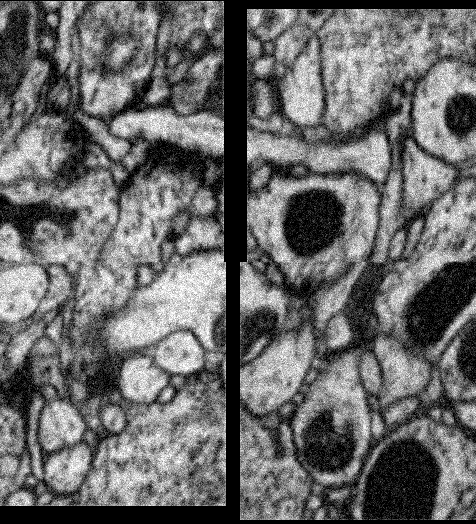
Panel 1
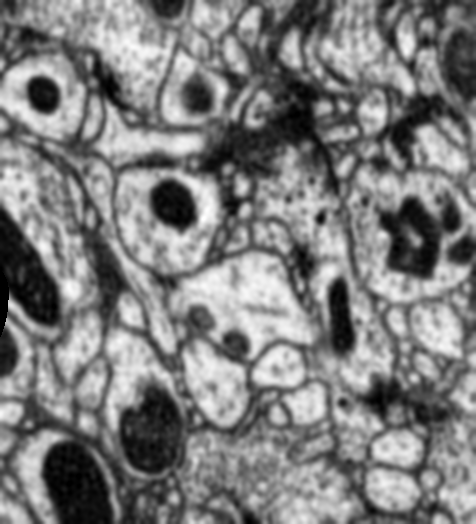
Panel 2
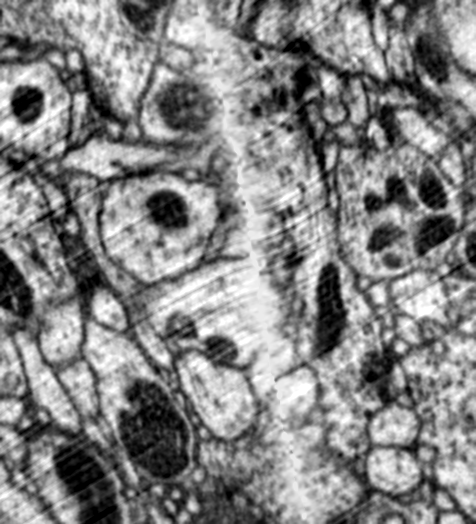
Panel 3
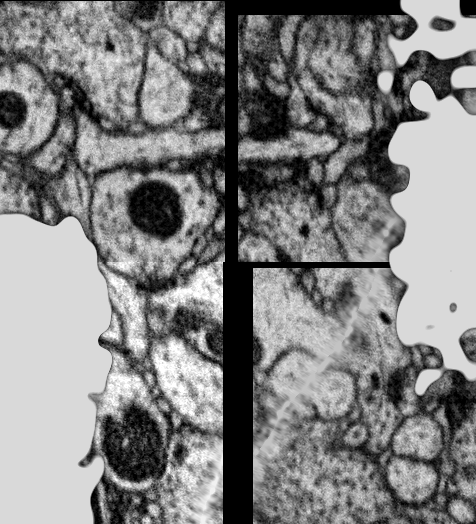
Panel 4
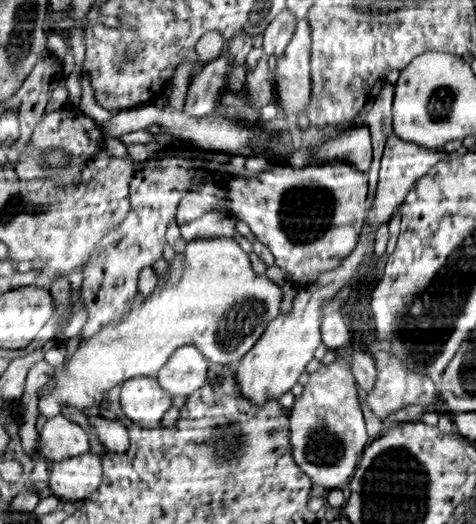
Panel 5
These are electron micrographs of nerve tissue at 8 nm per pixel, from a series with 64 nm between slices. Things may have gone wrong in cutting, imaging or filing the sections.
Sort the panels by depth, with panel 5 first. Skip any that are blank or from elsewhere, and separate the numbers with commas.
5, 1, 4, 2, 3

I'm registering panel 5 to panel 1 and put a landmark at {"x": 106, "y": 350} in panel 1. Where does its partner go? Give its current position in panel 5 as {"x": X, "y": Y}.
{"x": 111, "y": 370}

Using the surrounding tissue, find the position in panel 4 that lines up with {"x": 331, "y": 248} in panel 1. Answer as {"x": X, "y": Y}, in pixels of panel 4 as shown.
{"x": 137, "y": 233}

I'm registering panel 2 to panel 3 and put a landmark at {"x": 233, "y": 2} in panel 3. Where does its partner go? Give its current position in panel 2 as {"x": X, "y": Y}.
{"x": 253, "y": 13}

